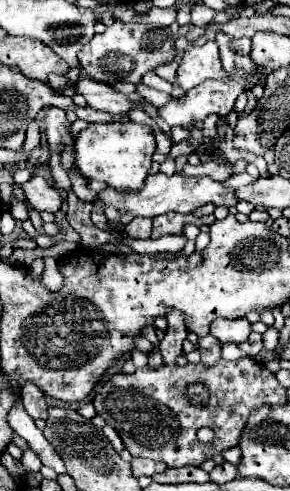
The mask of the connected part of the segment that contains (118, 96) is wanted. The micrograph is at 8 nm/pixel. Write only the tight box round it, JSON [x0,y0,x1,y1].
[72,78,142,114]

